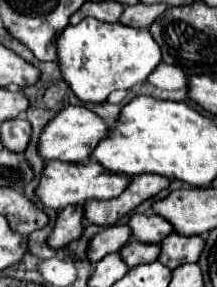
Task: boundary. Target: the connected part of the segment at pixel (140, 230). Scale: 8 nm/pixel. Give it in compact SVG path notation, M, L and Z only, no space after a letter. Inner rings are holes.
M133 214L129 218L129 226L131 226L133 238L137 238L139 242L151 242L151 244L161 242L167 234L173 232L173 226L157 214L151 214L151 216Z

